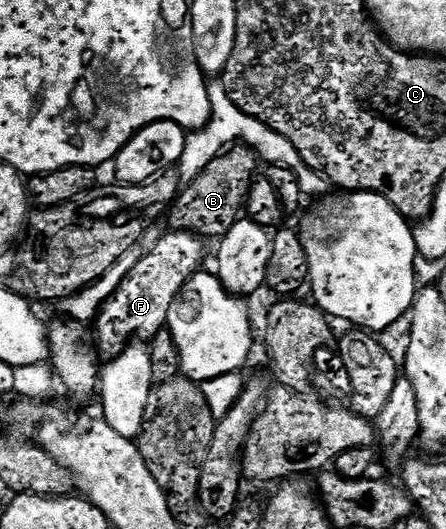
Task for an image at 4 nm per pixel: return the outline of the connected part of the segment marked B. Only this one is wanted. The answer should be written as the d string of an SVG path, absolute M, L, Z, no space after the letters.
M232 145L219 155L201 174L180 190L174 203L170 204L170 230L189 231L192 235L218 240L233 229L241 219L250 197L251 187L257 178L255 170L261 167L261 160L250 147L246 145Z

